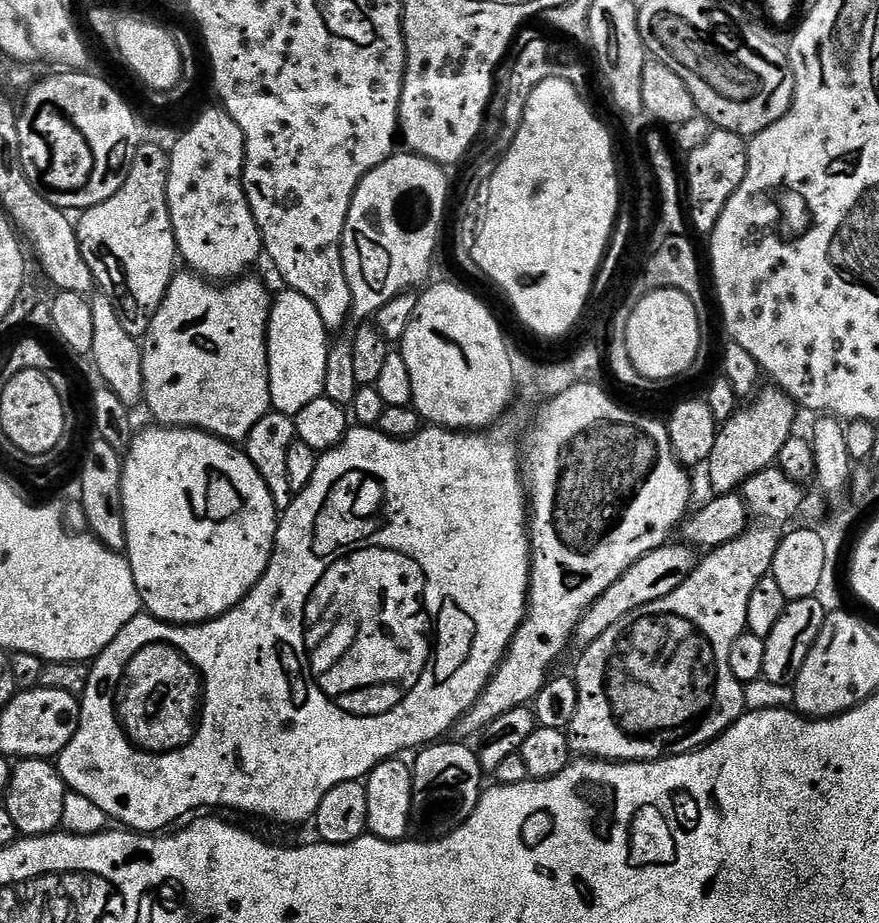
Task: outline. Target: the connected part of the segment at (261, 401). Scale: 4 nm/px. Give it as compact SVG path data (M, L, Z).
M184 270L172 277L170 286L166 290L166 298L162 298L162 306L154 314L154 318L148 327L148 333L142 337L144 357L142 358L142 374L144 375L144 398L143 403L148 404L152 416L157 425L169 428L199 428L202 432L208 432L219 440L229 442L242 442L254 430L266 413L273 411L272 399L270 398L270 366L268 365L268 319L272 313L273 293L268 293L268 288L260 280L248 280L242 278L225 286L217 286L191 271Z

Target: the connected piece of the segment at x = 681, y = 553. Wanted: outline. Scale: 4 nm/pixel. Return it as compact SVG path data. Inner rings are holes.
M669 542L663 548L638 558L638 562L634 562L634 566L630 566L630 570L626 570L626 574L622 574L622 578L618 578L618 582L614 582L614 586L610 586L610 590L606 590L606 594L602 594L602 598L595 600L590 610L582 614L582 622L576 627L575 647L580 650L588 648L626 614L650 606L650 602L658 602L666 598L666 594L674 594L674 590L678 590L678 586L682 586L696 569L697 563L697 549L683 542Z

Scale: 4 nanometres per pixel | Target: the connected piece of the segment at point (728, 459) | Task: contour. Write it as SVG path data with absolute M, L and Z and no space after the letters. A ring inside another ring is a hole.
M775 386L761 387L754 399L737 410L731 418L719 425L714 450L706 465L712 492L723 494L743 489L744 483L764 468L776 464L782 446L794 435L798 405L782 389Z

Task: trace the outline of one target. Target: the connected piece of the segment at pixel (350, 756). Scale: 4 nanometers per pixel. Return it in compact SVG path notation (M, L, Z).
M352 426L352 427L349 427L349 429L348 429L348 433L347 433L347 434L345 434L345 435L344 435L344 440L343 440L343 441L342 441L342 442L340 442L340 443L339 443L339 444L338 444L338 446L334 446L334 447L333 447L333 448L331 448L331 450L329 450L329 452L322 452L322 453L319 453L319 456L318 456L318 459L317 459L317 462L316 462L316 469L315 469L315 470L314 470L314 478L310 478L310 486L306 486L306 490L302 490L302 491L301 491L301 492L298 492L298 493L295 493L295 495L293 495L293 497L292 497L292 504L291 504L291 506L289 506L289 508L285 508L285 509L283 509L283 511L281 511L281 512L280 512L280 513L279 513L279 516L278 516L278 523L277 523L277 526L276 526L276 549L275 549L275 550L274 550L274 551L273 551L273 552L272 552L272 557L271 557L271 558L270 558L270 562L269 562L269 563L268 563L268 565L267 565L267 566L266 566L266 574L262 574L262 578L261 578L261 579L260 579L260 580L259 580L259 581L258 581L258 583L257 583L257 584L256 584L256 585L254 585L254 587L253 587L253 588L252 588L252 589L251 589L251 590L250 590L250 594L249 594L249 595L248 595L248 596L245 596L245 597L244 597L244 601L243 601L243 602L242 602L242 603L240 603L240 604L235 604L235 605L234 605L234 606L233 606L233 607L232 607L232 608L231 608L231 610L229 610L229 612L227 612L227 613L226 613L226 614L222 614L222 615L221 615L221 616L217 616L217 617L216 617L216 619L214 619L214 620L207 620L207 621L206 621L206 622L205 622L205 624L168 624L168 623L166 623L166 621L164 621L164 620L159 620L159 618L158 618L158 617L156 617L156 616L150 616L150 615L147 615L147 614L141 614L141 615L138 615L138 616L135 616L135 617L134 617L134 618L133 618L133 619L132 619L132 620L131 620L131 621L130 621L130 622L129 622L129 623L128 623L128 625L127 625L127 626L125 626L125 627L124 627L124 629L122 629L122 630L121 630L121 631L120 631L120 633L119 633L119 634L118 634L118 638L114 638L114 642L110 642L110 646L106 646L106 650L102 650L102 651L101 651L101 652L100 652L100 654L99 654L99 656L97 656L97 657L96 657L96 659L95 659L95 660L93 660L93 661L91 661L91 664L90 664L90 674L89 674L89 680L88 680L88 685L87 685L87 686L86 686L86 688L85 688L85 690L84 690L84 693L83 693L83 695L82 695L82 699L81 699L81 700L80 700L80 725L79 725L79 726L78 726L78 730L77 730L77 731L76 731L76 733L75 733L75 734L74 734L74 738L73 738L73 739L72 739L72 740L71 740L71 742L69 742L69 744L67 744L67 746L65 746L65 748L64 748L64 749L63 749L63 750L62 750L62 751L60 751L60 754L59 754L59 757L58 757L58 767L59 767L59 769L60 769L60 777L62 777L62 779L63 779L63 780L64 780L64 782L65 782L65 785L67 785L67 787L68 787L68 788L69 788L69 789L71 789L71 791L74 791L74 792L77 792L77 793L78 793L78 794L83 794L83 795L84 795L84 796L85 796L85 797L86 797L86 798L90 798L90 802L94 802L94 803L95 803L95 804L97 804L97 806L98 806L98 807L99 807L99 808L100 808L100 809L102 809L102 811L104 811L104 812L105 812L105 813L106 813L106 814L107 814L107 816L108 816L108 817L110 817L110 818L111 818L111 819L112 819L112 820L113 820L113 821L116 821L116 820L121 820L121 822L122 822L122 823L124 823L124 824L121 824L121 825L123 825L123 827L124 827L124 828L125 828L125 829L128 829L128 830L131 830L131 831L134 831L134 832L139 832L139 833L141 833L141 834L160 834L160 833L163 833L163 832L164 832L164 831L165 831L165 829L167 829L167 828L164 828L164 827L166 827L166 826L167 826L167 824L172 824L172 823L174 823L174 822L175 822L175 820L180 820L180 819L182 819L182 818L183 818L183 816L188 816L188 815L189 815L189 816L188 816L188 817L191 817L191 816L192 816L192 815L193 815L193 814L196 814L196 813L192 813L192 814L191 814L191 812L196 812L196 811L198 811L198 810L199 810L199 808L233 808L233 810L234 810L234 811L236 811L236 812L249 812L249 814L250 814L250 815L252 815L252 816L265 816L265 818L266 818L266 819L268 819L268 820L277 820L277 822L278 822L278 823L280 823L280 824L304 824L304 823L306 823L306 822L307 822L307 820L308 820L308 823L309 823L309 821L311 821L311 820L312 820L312 819L313 819L313 817L315 817L315 815L316 815L316 811L317 811L317 810L318 810L318 806L322 806L322 798L326 798L326 794L327 794L327 793L328 793L328 792L329 792L329 791L330 791L330 790L334 790L334 786L342 786L342 782L350 782L350 781L351 781L351 780L359 780L359 781L363 781L363 780L364 780L364 779L365 779L365 778L366 778L366 777L368 777L368 776L369 776L369 774L370 774L370 773L371 773L371 772L373 772L373 770L375 770L375 769L376 769L376 768L377 768L377 766L379 766L379 765L380 765L380 763L382 763L382 762L383 762L383 761L384 761L384 760L391 760L391 759L393 759L393 758L396 758L396 757L399 757L399 756L400 756L400 755L401 755L401 754L408 754L408 753L404 753L404 752L408 752L408 751L410 751L410 752L409 752L409 753L411 753L411 752L412 752L412 751L413 751L413 750L419 750L419 749L421 749L421 748L423 748L423 747L425 747L425 746L427 746L427 745L429 745L429 744L431 744L431 743L433 743L433 742L436 742L436 741L439 741L439 740L440 740L440 739L441 739L441 738L444 738L444 737L447 737L447 736L444 736L444 735L446 735L446 734L447 734L447 732L449 732L449 733L451 733L451 732L452 732L452 731L453 731L453 729L455 729L455 727L456 727L456 723L457 723L457 722L459 722L459 720L460 720L460 719L462 719L462 717L464 717L464 716L465 716L465 714L466 714L466 713L468 713L468 711L469 711L469 710L470 710L470 709L472 709L472 707L474 707L474 705L475 705L475 704L476 704L476 703L477 703L477 702L478 702L478 698L479 698L479 697L480 697L480 695L481 695L481 694L482 694L482 692L483 692L483 690L484 690L484 687L486 687L486 686L487 686L487 684L488 684L488 681L489 681L489 680L491 680L491 679L492 679L492 675L493 675L493 674L495 674L495 673L496 673L496 669L497 669L497 668L499 668L499 667L500 667L500 662L501 662L501 660L503 660L503 658L504 658L504 656L505 656L505 655L506 655L506 654L507 654L507 653L508 653L508 652L509 652L509 651L510 651L510 649L511 649L511 646L512 646L512 639L513 639L513 638L514 638L514 634L515 634L515 633L516 633L516 631L517 631L517 630L518 630L518 626L519 626L519 625L520 625L520 624L521 624L521 622L522 622L522 621L524 621L524 613L525 613L525 611L526 611L526 609L527 609L527 607L528 607L528 583L529 583L529 582L530 582L530 578L531 578L531 577L532 577L532 541L531 541L531 539L530 539L530 500L529 500L529 497L528 497L528 496L527 496L527 495L526 495L526 480L525 480L525 477L524 477L524 476L523 476L523 475L522 475L522 464L521 464L521 461L520 461L520 460L519 460L519 459L518 459L518 461L516 461L516 440L515 440L515 438L514 438L514 437L512 437L512 436L511 436L511 434L510 434L510 433L508 433L508 432L507 432L507 430L506 430L506 429L504 429L504 428L500 428L500 427L501 427L501 426L493 426L493 427L491 427L491 428L489 428L489 429L487 429L487 430L468 430L468 431L464 431L464 430L457 430L457 429L455 429L455 428L438 428L438 427L435 427L435 426L424 426L424 427L421 427L421 429L420 429L420 431L419 431L419 432L415 432L415 433L414 433L414 434L413 434L413 435L412 435L412 436L410 436L410 437L408 437L408 439L407 439L407 440L395 440L395 439L394 439L394 438L390 438L390 437L389 437L389 436L387 436L387 435L386 435L386 434L382 434L382 433L381 433L381 432L380 432L380 429L379 429L379 427L376 427L376 426Z

